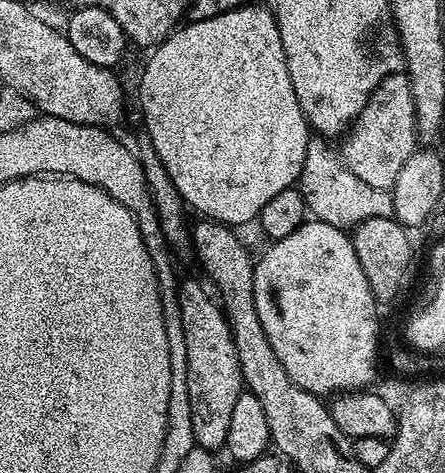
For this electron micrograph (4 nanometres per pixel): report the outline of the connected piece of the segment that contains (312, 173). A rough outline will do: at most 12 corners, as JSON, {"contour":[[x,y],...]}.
{"contour":[[310,135],[299,187],[306,213],[352,230],[393,216],[390,189],[363,182]]}

